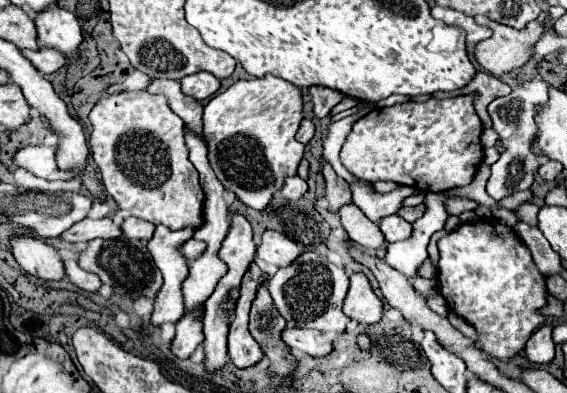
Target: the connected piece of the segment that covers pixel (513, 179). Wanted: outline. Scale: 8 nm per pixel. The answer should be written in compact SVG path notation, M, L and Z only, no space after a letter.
M527 80L521 82L509 96L497 98L489 104L489 114L493 118L493 128L499 134L499 140L503 142L505 150L501 152L499 160L491 166L491 178L487 182L487 194L495 200L501 200L513 192L527 190L533 184L535 170L539 168L539 160L533 154L533 138L537 136L537 126L535 126L535 108L549 98L547 94L547 82L543 80Z

